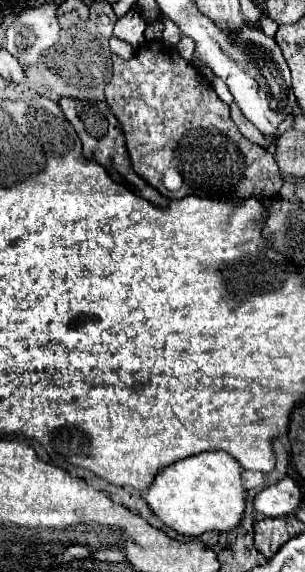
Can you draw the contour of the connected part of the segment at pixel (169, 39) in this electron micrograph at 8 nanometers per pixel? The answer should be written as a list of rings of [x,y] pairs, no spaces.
[[[164,18],[162,20],[164,22],[164,32],[162,32],[162,42],[166,42],[166,44],[172,44],[172,46],[176,46],[178,44],[178,40],[180,40],[180,30],[172,24],[172,20],[168,20],[168,18]]]

